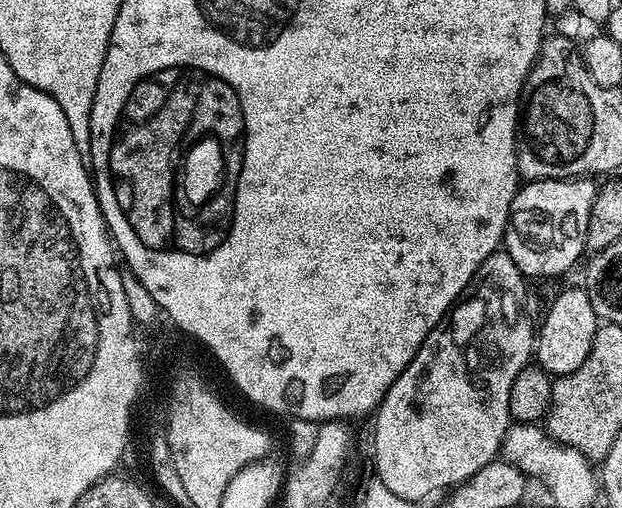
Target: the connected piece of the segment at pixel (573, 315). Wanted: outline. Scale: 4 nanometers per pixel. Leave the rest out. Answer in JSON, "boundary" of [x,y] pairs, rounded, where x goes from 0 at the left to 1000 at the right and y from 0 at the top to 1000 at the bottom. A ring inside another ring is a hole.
{"boundary":[[[939,567],[908,569],[897,581],[891,593],[881,594],[879,606],[873,618],[876,634],[867,640],[867,654],[860,663],[860,711],[865,720],[876,728],[878,734],[891,744],[910,742],[918,730],[924,730],[941,713],[944,699],[953,681],[953,669],[960,657],[963,630],[960,628],[955,606]]]}

